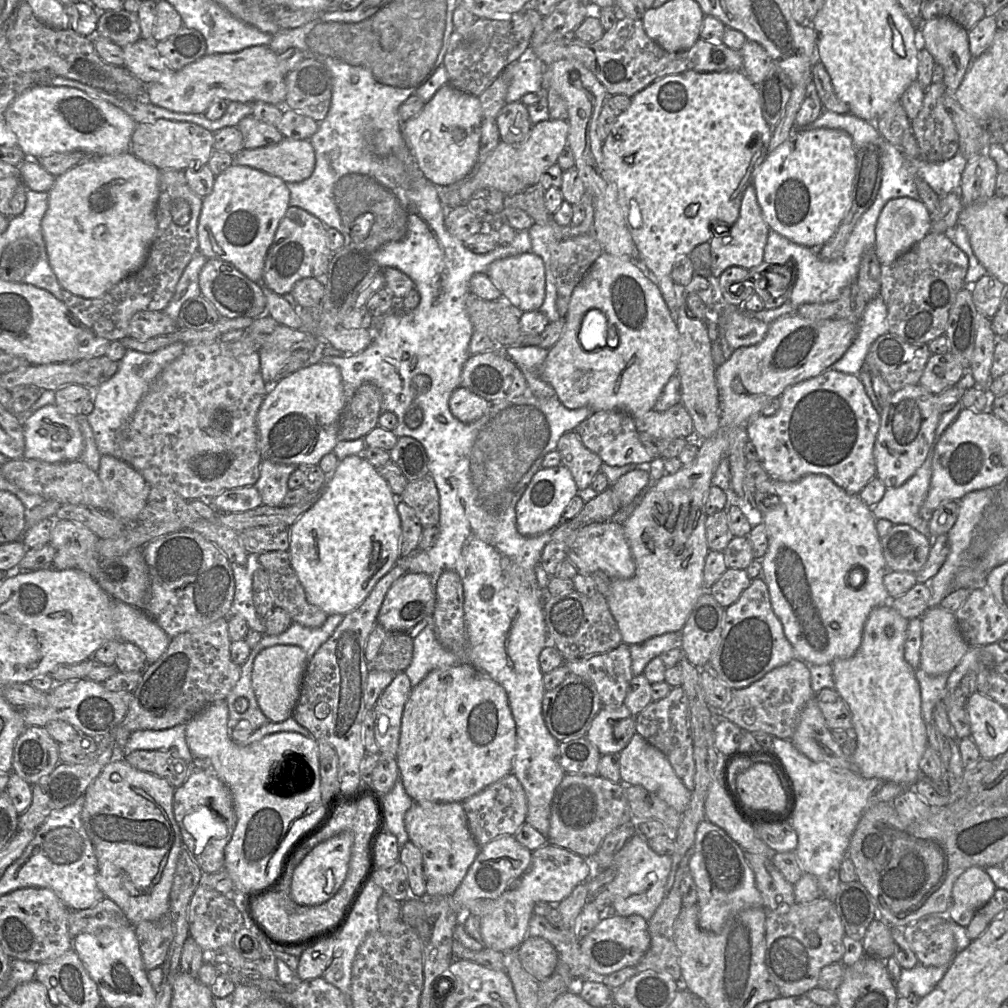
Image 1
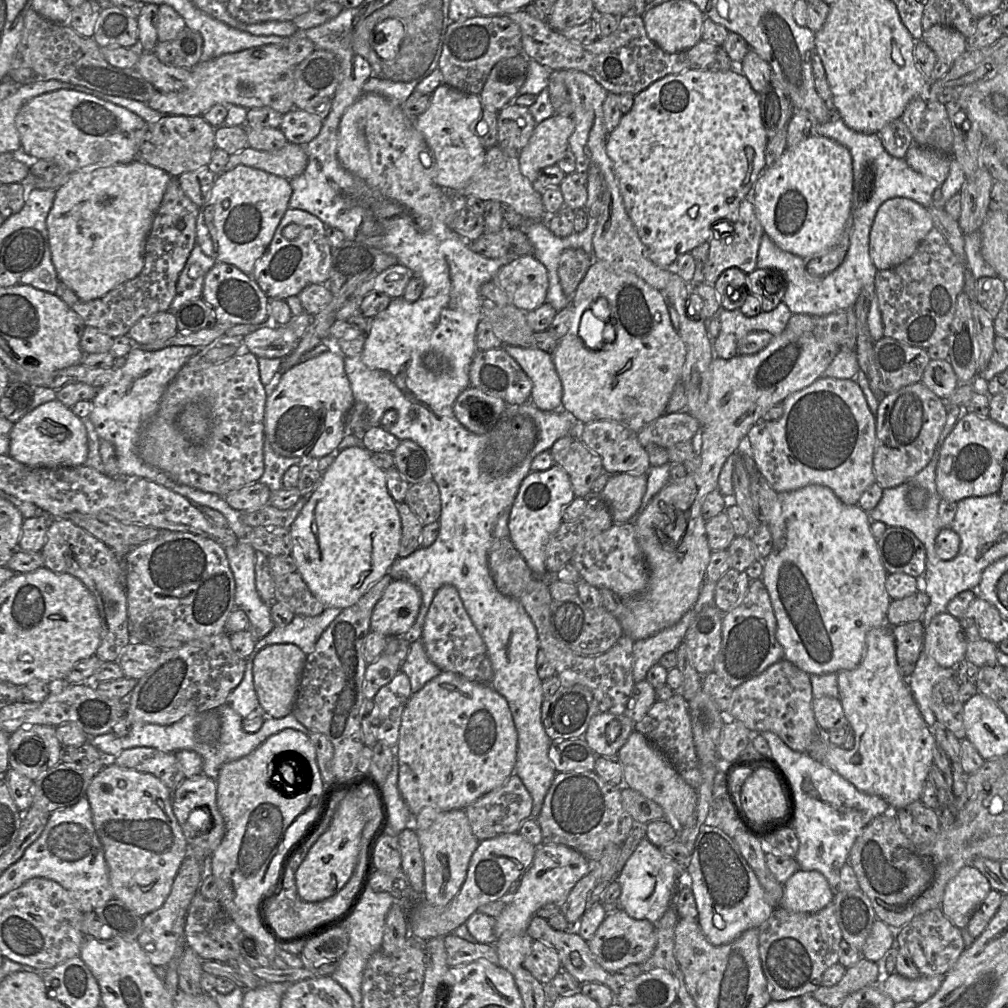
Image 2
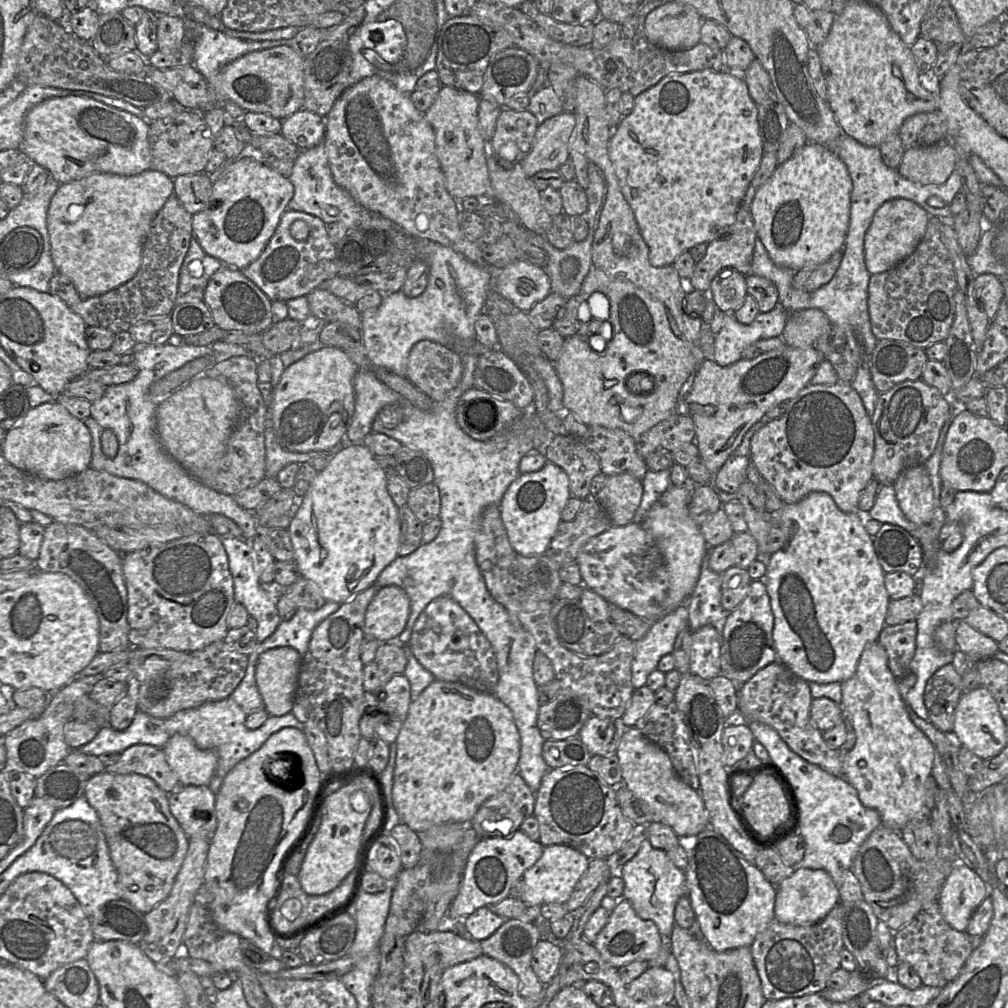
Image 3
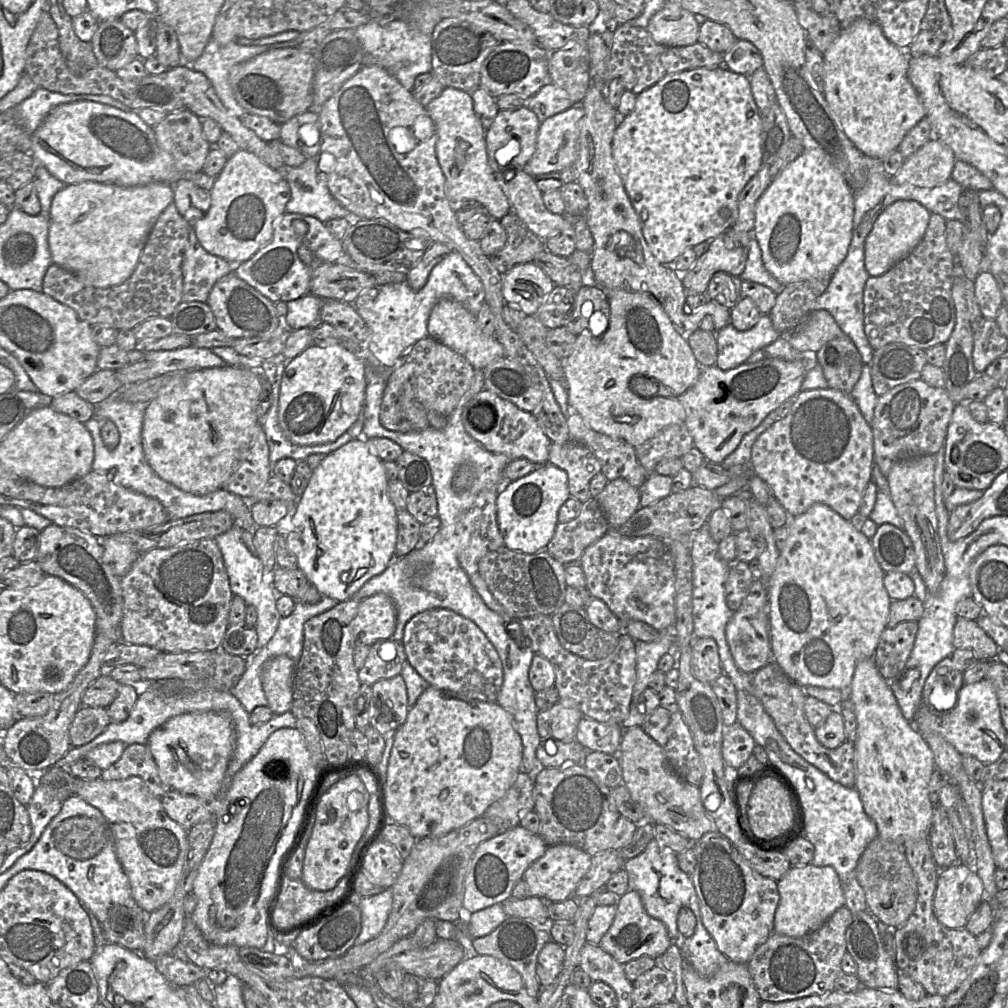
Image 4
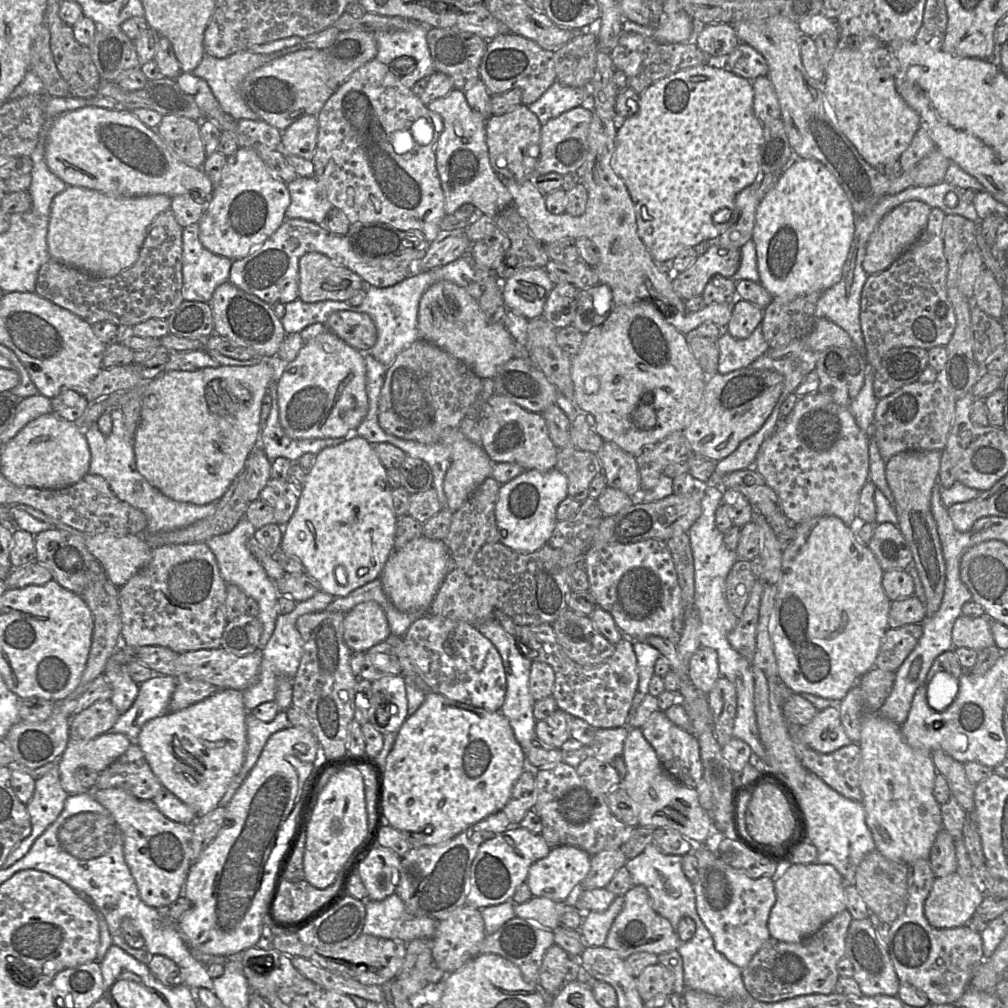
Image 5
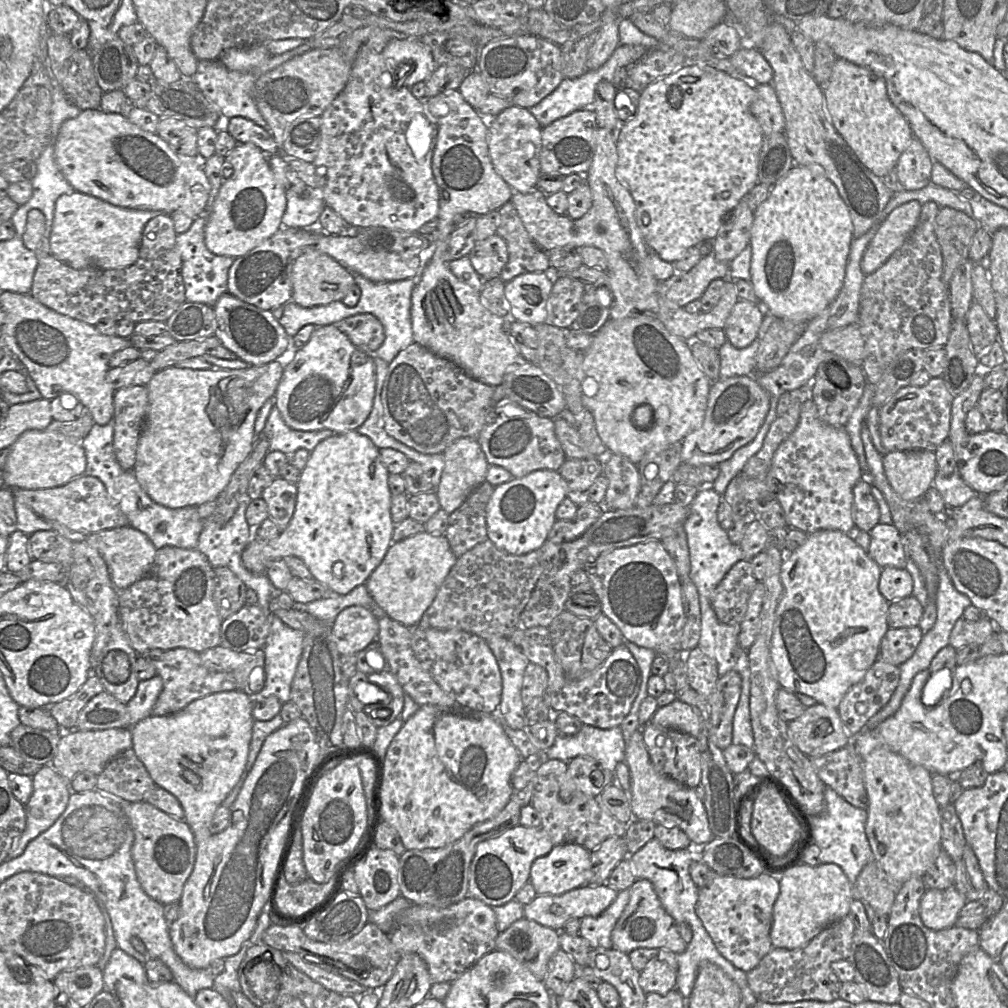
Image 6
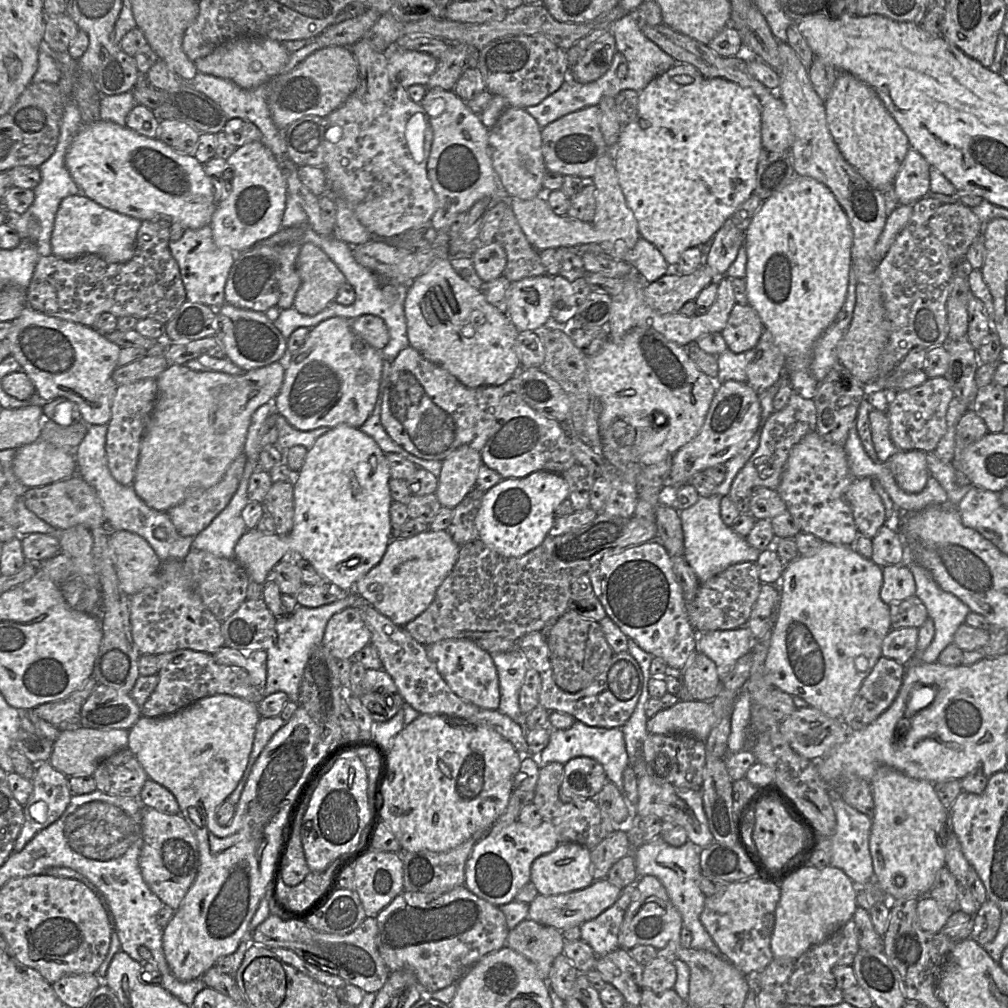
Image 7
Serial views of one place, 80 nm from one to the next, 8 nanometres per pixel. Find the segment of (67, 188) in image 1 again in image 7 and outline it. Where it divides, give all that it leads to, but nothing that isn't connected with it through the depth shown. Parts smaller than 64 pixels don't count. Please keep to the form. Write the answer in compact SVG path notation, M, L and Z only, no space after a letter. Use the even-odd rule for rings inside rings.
M84 194L70 195L60 202L50 237L52 254L65 260L73 260L84 254L96 254L108 263L125 263L135 253L136 236L142 220L105 208Z

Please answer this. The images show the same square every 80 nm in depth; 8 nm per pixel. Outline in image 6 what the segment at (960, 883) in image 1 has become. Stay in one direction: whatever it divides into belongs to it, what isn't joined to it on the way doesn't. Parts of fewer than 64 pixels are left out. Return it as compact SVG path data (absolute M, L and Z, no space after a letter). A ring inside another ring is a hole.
M955 886L944 890L927 889L920 900L921 921L934 931L953 927L967 901Z

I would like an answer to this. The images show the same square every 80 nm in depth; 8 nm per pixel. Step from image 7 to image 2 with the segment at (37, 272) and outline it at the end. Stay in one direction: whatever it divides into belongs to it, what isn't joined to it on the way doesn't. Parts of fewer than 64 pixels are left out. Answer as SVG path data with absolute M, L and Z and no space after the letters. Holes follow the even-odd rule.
M172 177L146 240L145 264L140 274L106 295L90 301L81 300L61 281L55 294L81 317L86 326L94 327L112 338L128 335L131 327L142 317L169 311L176 296L179 276L196 245L199 210L200 207L184 193L178 178Z

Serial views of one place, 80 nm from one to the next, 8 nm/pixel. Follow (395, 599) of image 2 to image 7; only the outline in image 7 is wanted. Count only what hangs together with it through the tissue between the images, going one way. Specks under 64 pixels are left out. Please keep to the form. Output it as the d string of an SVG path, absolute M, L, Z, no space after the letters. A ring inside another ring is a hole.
M357 606L334 614L327 623L322 639L322 645L337 660L353 659L370 642L371 633Z

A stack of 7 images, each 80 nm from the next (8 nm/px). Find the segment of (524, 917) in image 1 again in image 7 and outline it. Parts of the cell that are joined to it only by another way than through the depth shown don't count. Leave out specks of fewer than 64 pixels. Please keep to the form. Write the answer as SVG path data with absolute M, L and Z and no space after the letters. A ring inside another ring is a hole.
M560 843L552 852L536 858L531 866L530 882L543 896L568 893L594 882L590 850L578 843Z

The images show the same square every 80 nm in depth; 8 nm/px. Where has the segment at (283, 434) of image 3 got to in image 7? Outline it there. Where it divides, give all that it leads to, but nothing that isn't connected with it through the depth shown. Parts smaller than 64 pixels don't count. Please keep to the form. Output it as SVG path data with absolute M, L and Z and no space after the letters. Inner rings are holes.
M332 317L310 329L304 344L292 353L282 387L273 400L277 413L300 431L346 424L359 428L376 405L382 374L381 350L356 335L350 322Z

